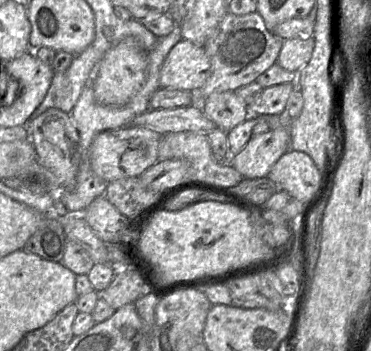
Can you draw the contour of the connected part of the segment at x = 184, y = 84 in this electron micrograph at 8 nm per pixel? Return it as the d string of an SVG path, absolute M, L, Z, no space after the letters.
M182 39L167 55L160 70L160 87L191 91L202 87L211 63L204 47Z

